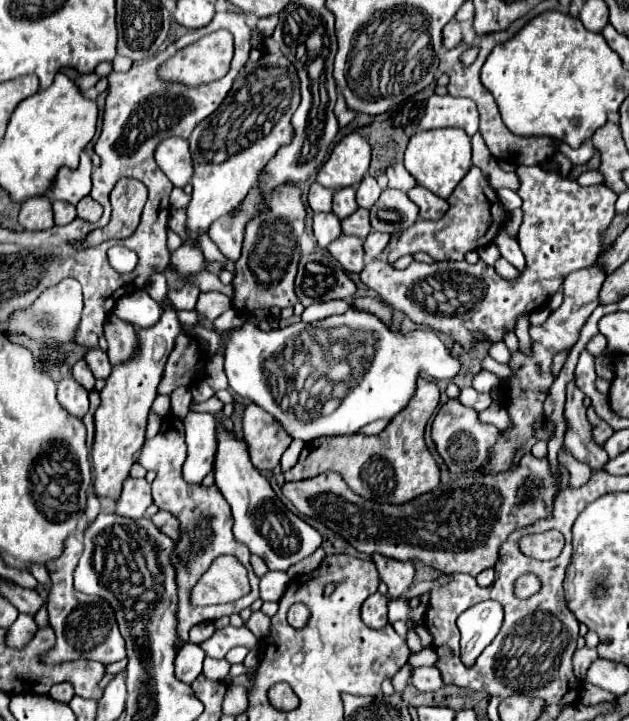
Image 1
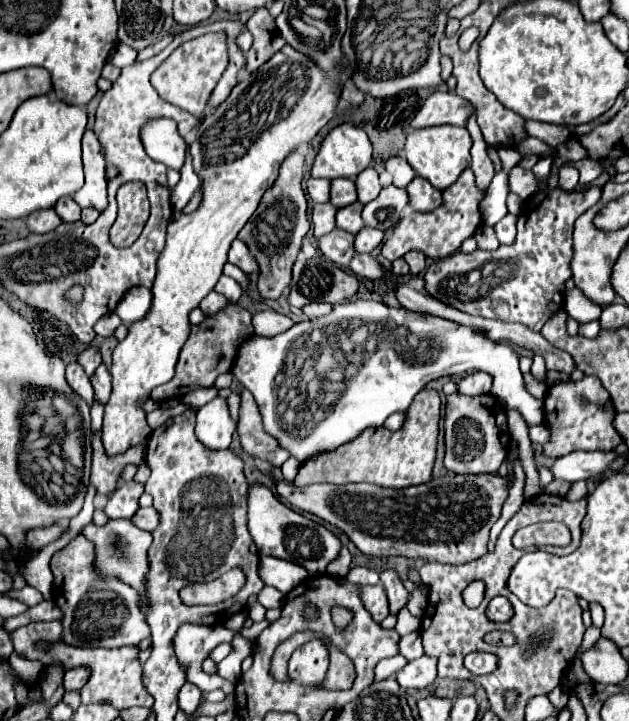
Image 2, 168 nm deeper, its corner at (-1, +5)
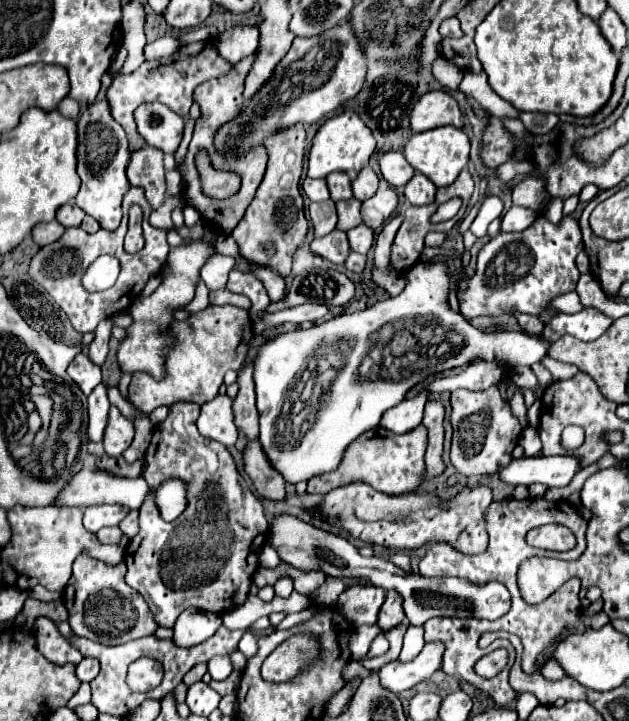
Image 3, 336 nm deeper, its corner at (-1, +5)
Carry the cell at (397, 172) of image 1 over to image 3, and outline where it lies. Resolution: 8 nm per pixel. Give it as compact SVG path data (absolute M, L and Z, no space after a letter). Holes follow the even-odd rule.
M386 152L380 158L380 172L394 188L402 188L414 176L414 168L406 162L402 152Z

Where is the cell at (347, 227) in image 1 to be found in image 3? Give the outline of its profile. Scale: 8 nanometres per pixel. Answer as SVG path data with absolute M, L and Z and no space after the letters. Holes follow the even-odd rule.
M350 198L350 200L344 200L344 202L338 202L336 208L338 208L338 226L336 226L336 228L348 232L348 230L352 230L354 226L362 224L360 202L358 202L356 198Z

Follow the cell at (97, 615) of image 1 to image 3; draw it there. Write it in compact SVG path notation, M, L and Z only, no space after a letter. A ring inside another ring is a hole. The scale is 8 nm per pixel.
M80 554L74 562L72 578L64 592L64 604L70 612L70 626L76 636L116 646L136 638L152 636L158 626L144 628L144 598L136 590L132 590L124 582L126 566L120 564L106 564L100 560L92 560L86 554Z

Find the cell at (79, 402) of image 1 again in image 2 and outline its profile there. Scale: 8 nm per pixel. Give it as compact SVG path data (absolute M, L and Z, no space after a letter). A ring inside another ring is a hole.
M72 362L72 364L66 366L66 382L78 396L82 396L88 404L92 404L94 390L92 390L90 378L84 374L84 370L82 370L82 366L78 362Z

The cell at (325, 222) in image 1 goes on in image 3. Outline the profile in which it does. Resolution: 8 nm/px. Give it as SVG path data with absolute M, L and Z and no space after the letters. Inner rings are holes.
M332 200L326 202L318 202L318 204L310 204L310 220L314 226L314 234L316 238L330 234L336 228L336 206Z

